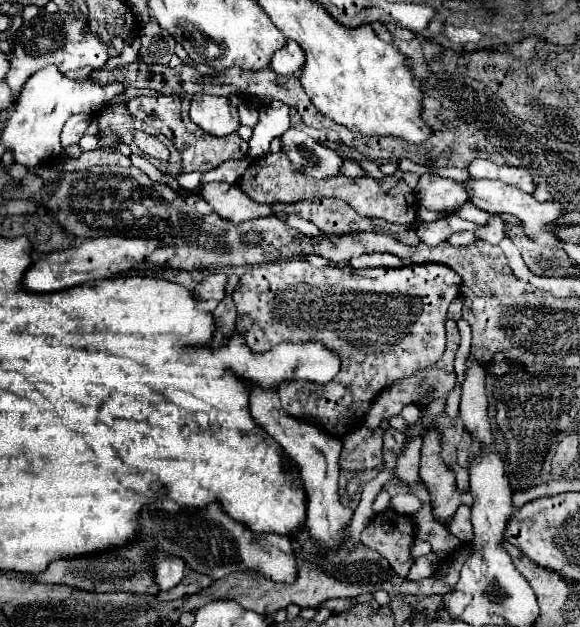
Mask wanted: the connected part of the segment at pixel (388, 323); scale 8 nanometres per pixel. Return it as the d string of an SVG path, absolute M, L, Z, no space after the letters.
M287 259L287 261L267 261L263 265L257 265L257 267L251 267L241 279L239 279L239 285L233 293L233 301L237 305L237 329L245 335L247 339L247 345L251 347L251 351L255 353L263 353L263 351L269 351L271 347L275 347L277 343L281 341L321 341L325 347L337 351L343 359L343 365L341 365L341 371L339 375L329 381L327 385L319 385L319 383L307 383L307 381L291 381L291 383L285 383L281 385L281 393L279 393L279 399L281 399L281 405L285 409L287 415L291 417L297 417L301 421L309 421L309 423L315 423L321 431L329 433L331 437L345 437L347 433L351 433L351 429L357 429L359 425L363 425L363 417L365 413L369 411L371 403L373 403L373 397L385 389L387 385L391 385L393 381L397 379L403 379L403 377L411 377L415 375L417 371L423 371L427 369L429 365L437 363L445 351L445 317L447 317L447 307L453 299L459 297L459 277L453 269L447 269L447 265L439 265L439 263L409 263L405 267L399 267L399 269L353 269L353 267L347 267L347 269L339 269L339 267L333 267L333 265L327 265L327 267L313 267L309 265L307 261L303 259Z

